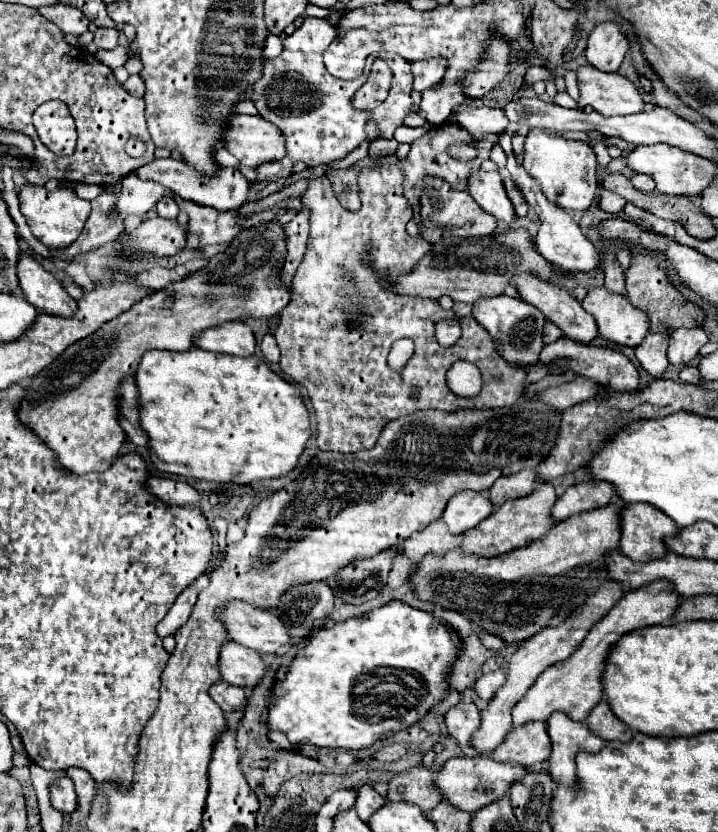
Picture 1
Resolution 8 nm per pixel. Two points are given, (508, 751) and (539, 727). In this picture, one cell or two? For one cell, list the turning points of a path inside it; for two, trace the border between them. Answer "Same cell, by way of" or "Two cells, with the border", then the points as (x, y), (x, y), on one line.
Same cell, by way of (523, 744)

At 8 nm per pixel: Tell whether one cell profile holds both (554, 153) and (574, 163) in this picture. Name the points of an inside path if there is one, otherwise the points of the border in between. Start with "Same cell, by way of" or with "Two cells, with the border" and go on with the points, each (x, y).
Same cell, by way of (564, 159)

